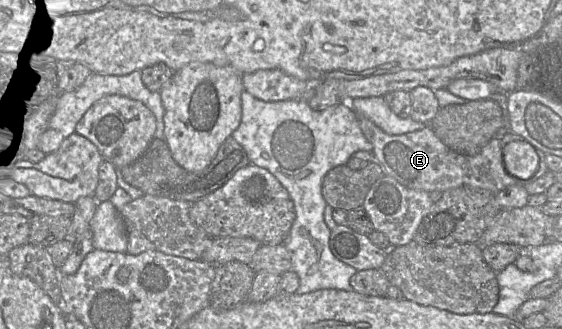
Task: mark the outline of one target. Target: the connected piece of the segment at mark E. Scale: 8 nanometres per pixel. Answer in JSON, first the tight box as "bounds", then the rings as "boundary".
{"bounds":[357,113,531,194],"boundary":[[[357,113],[357,118],[365,137],[373,144],[375,160],[383,167],[386,175],[393,177],[407,188],[430,193],[470,186],[496,194],[511,185],[526,186],[531,183],[531,178],[521,180],[506,171],[503,163],[505,145],[501,144],[500,136],[491,139],[477,154],[467,155],[448,147],[431,127],[400,135],[389,135],[366,116]]]}

